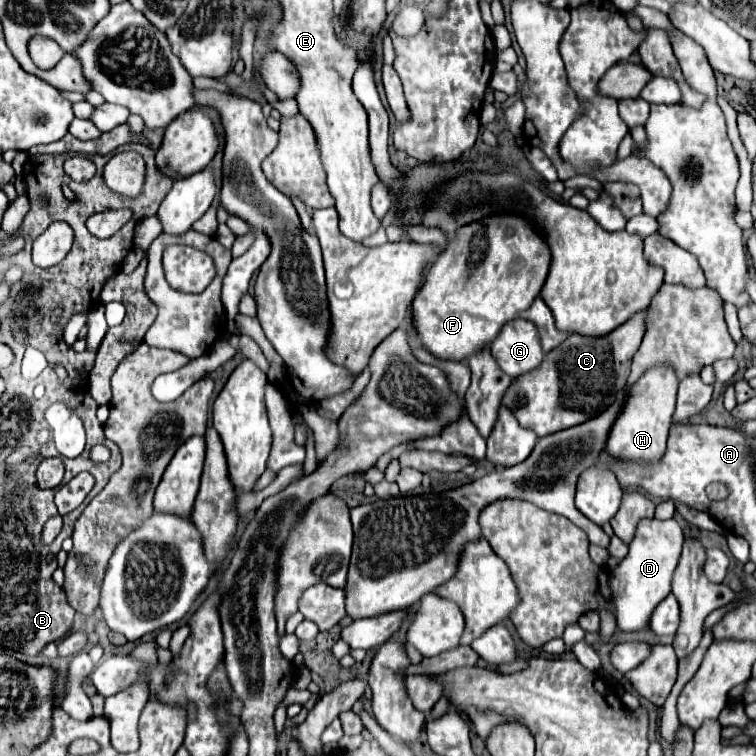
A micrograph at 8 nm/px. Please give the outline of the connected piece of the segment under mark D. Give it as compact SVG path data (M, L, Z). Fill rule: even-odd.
M643 519L629 545L629 555L609 575L617 629L623 633L643 631L653 609L671 593L671 579L683 549L683 531L675 519Z

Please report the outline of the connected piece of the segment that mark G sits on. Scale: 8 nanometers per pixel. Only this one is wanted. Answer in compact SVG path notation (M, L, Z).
M513 319L491 343L491 355L499 369L509 377L531 373L543 361L543 349L537 327L527 319Z

